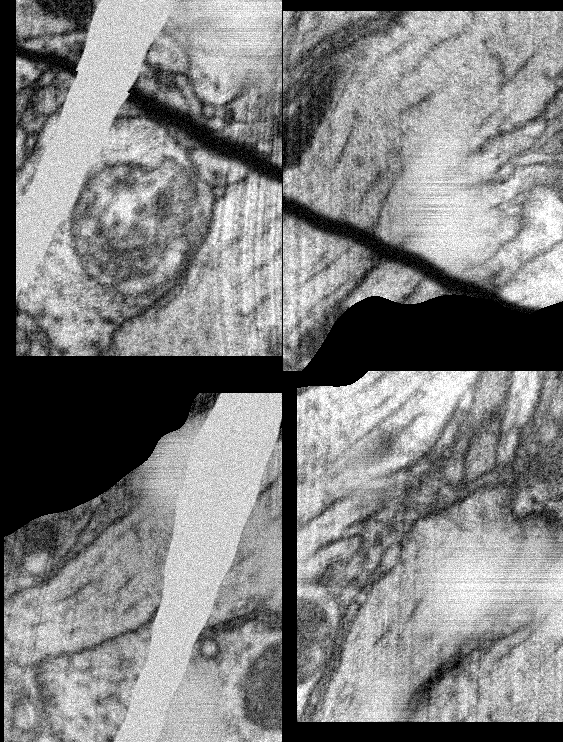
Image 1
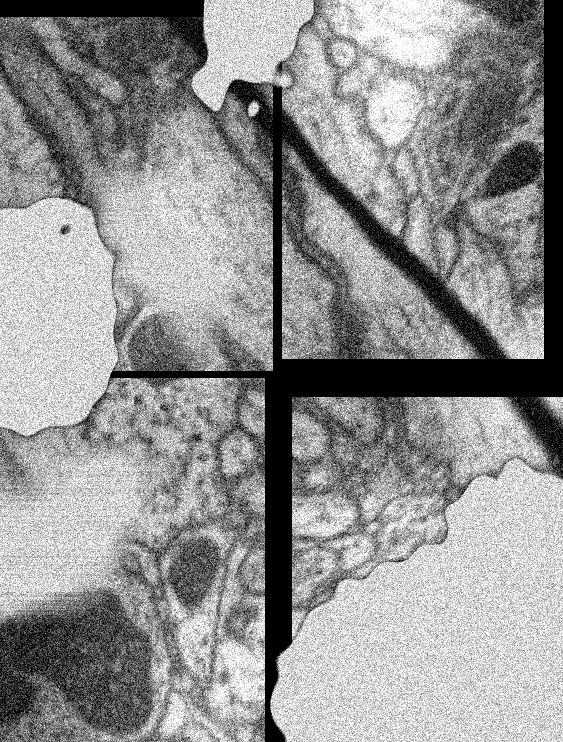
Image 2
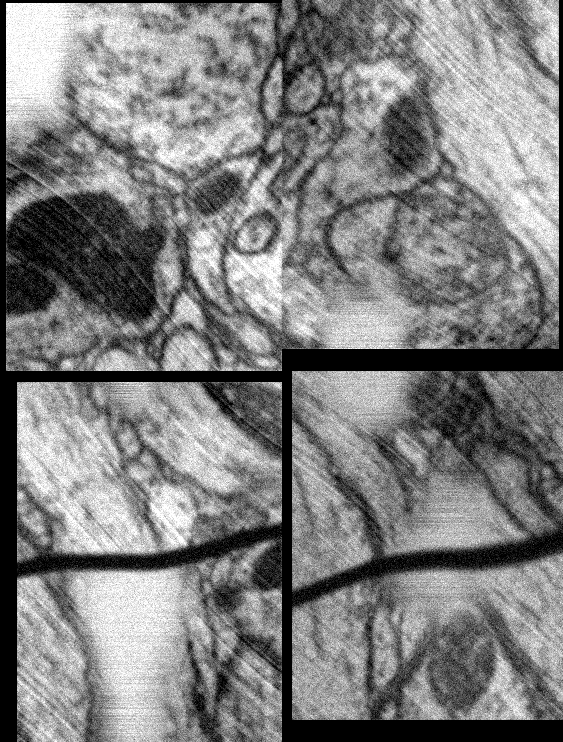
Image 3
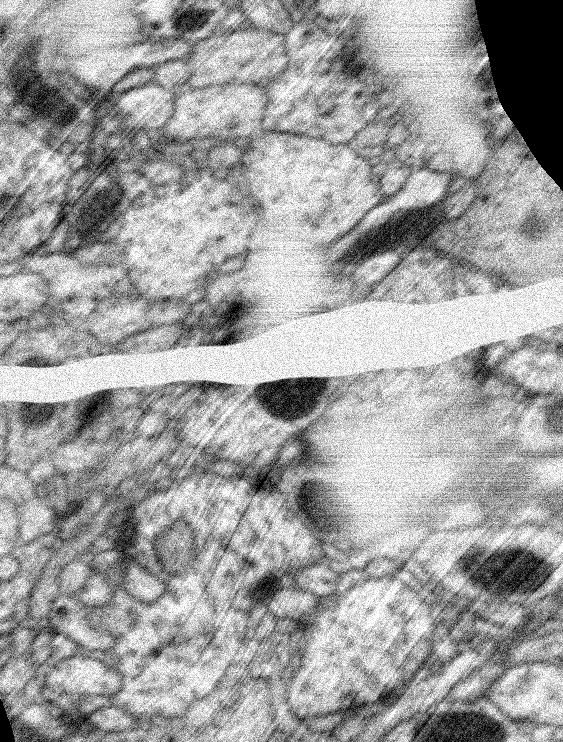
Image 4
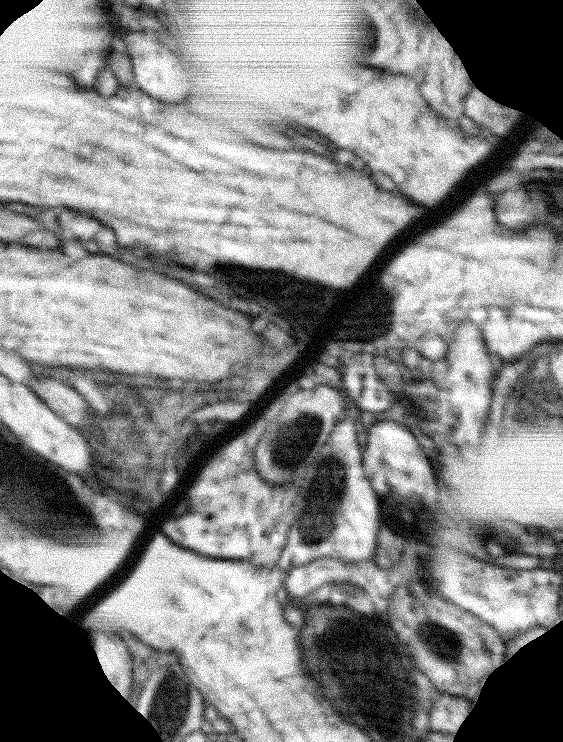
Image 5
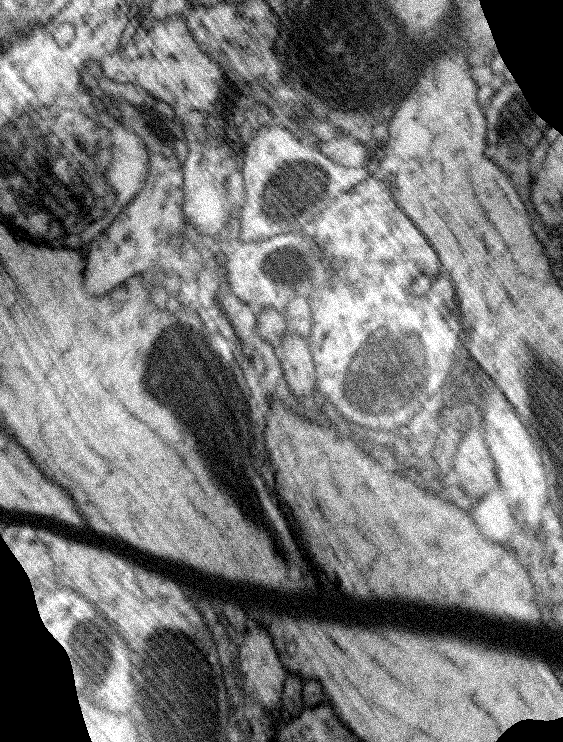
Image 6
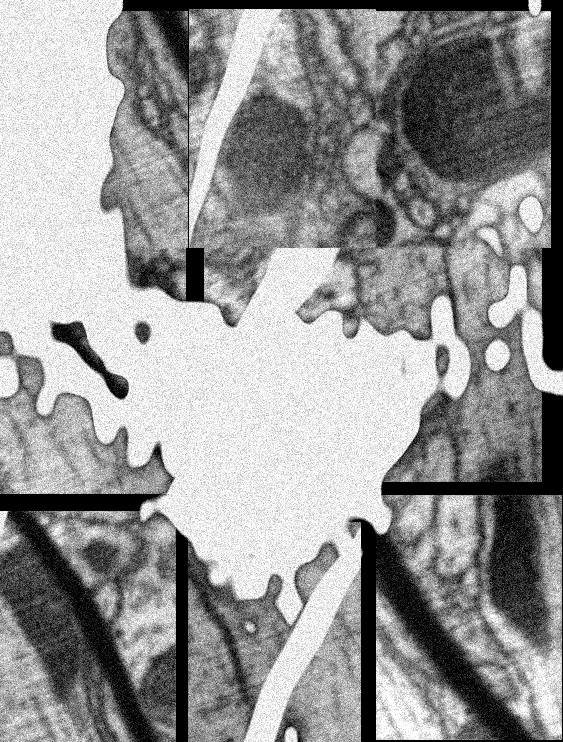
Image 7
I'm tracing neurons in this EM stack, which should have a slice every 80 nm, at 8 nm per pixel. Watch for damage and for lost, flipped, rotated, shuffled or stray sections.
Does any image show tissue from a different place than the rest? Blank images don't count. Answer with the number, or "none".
4

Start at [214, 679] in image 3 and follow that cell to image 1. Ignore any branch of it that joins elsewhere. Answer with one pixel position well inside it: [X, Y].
[481, 168]

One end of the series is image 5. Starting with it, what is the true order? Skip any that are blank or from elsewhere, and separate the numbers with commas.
5, 6, 7, 1, 2, 3

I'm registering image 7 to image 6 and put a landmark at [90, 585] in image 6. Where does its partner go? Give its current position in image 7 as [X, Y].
[205, 24]

